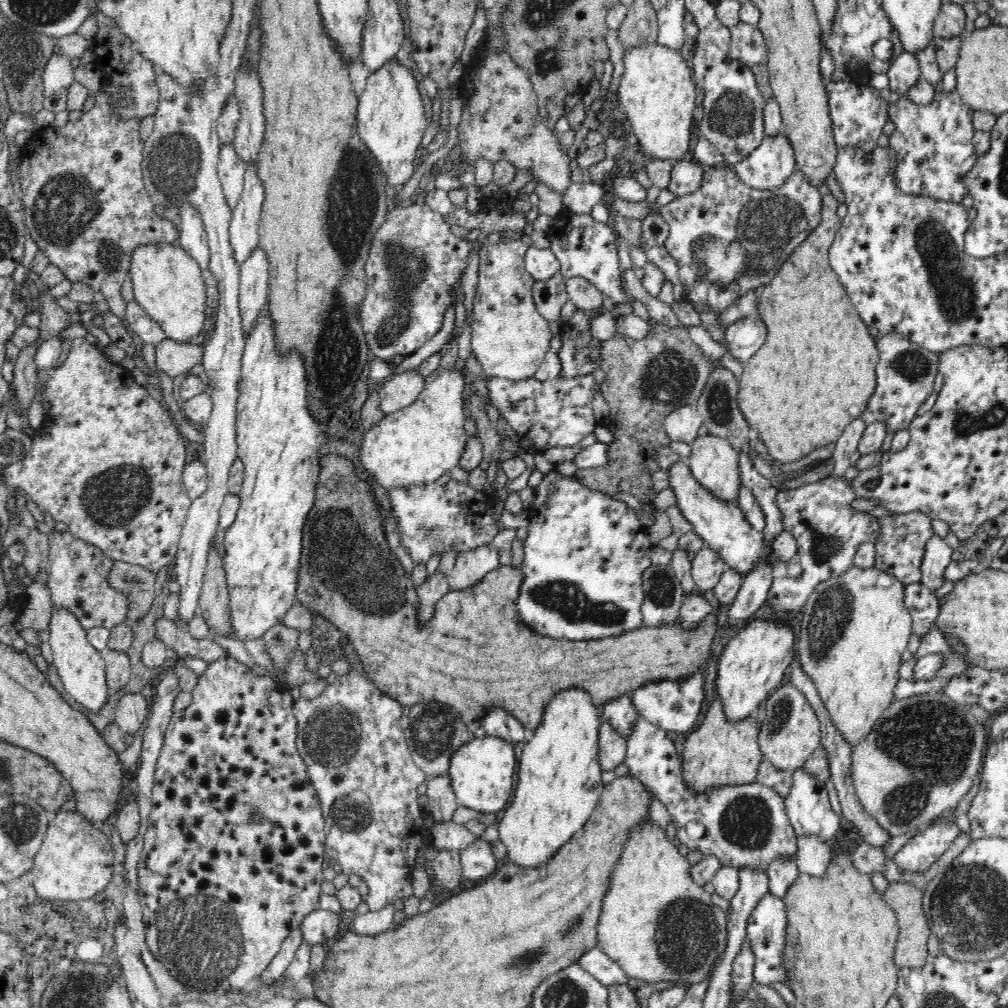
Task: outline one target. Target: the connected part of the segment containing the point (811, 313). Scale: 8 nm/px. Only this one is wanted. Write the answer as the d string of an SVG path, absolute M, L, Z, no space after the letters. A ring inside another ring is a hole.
M824 218L818 228L813 229L809 233L808 238L790 256L788 260L776 272L770 284L762 286L758 291L758 315L762 322L766 325L768 336L766 342L752 355L750 360L742 363L743 372L739 379L738 406L742 411L750 428L758 431L760 440L764 441L764 445L768 447L768 455L772 455L772 459L776 462L792 462L804 456L808 456L812 450L824 447L831 442L837 442L844 429L852 420L856 420L866 410L868 399L872 396L875 386L877 385L877 376L875 373L877 362L879 361L879 352L876 348L876 339L870 335L868 326L860 318L856 307L852 304L851 299L845 292L844 285L840 282L839 276L833 271L829 264L829 248L841 227L841 218ZM782 392L802 392L800 398L792 398L786 396Z

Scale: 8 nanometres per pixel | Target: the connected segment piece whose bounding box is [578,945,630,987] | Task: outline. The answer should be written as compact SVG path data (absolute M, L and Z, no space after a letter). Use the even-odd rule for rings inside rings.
M596 945L579 958L579 965L586 969L592 977L596 977L605 987L612 984L628 984L630 978L625 975L622 967L612 960Z

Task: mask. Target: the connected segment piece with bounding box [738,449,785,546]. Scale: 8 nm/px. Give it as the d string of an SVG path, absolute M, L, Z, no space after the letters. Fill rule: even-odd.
M746 449L738 452L738 464L741 476L741 484L748 487L760 504L766 526L764 528L764 543L772 546L775 537L785 531L785 525L781 520L781 511L778 507L776 496L780 491L765 477L762 476L752 464Z

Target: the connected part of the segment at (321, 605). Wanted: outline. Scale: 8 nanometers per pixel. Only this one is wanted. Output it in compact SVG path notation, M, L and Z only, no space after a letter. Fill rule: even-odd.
M321 454L319 458L319 477L316 483L316 493L314 506L308 514L308 520L304 524L303 530L303 549L301 554L300 569L298 573L297 587L295 598L313 614L319 614L330 621L334 628L339 632L342 631L350 644L358 654L363 668L366 672L366 677L370 679L382 692L385 692L389 697L397 700L401 705L414 706L427 701L436 701L448 703L456 709L460 718L465 723L472 723L475 720L484 718L487 710L497 706L509 712L516 720L519 720L526 728L534 729L540 724L544 707L547 702L555 695L555 692L562 691L568 687L582 688L588 691L588 695L592 697L592 703L599 707L605 705L608 701L622 696L624 693L630 693L647 683L656 683L657 681L676 680L693 675L699 668L708 660L710 656L710 648L714 638L718 624L716 622L716 614L711 613L706 616L704 621L701 621L697 628L684 630L680 627L680 620L677 619L672 625L663 625L658 627L638 628L636 631L626 632L616 637L607 637L601 640L586 640L586 641L570 641L565 639L552 639L548 636L535 633L534 630L527 627L517 611L517 598L521 580L524 575L516 568L510 565L500 566L491 572L488 572L484 578L480 579L475 585L463 588L457 591L448 591L435 604L434 616L427 622L426 626L421 626L416 619L418 612L418 593L414 588L414 582L411 576L404 572L395 551L388 546L388 542L384 540L385 531L384 525L384 508L380 506L378 498L374 496L374 490L370 486L370 480L362 480L356 474L356 466L348 457L334 456L334 454Z

